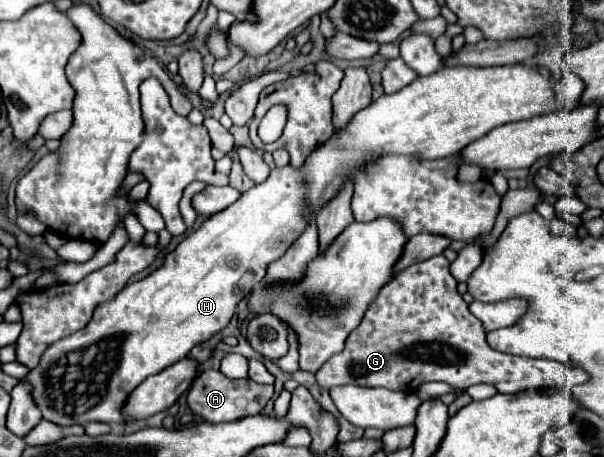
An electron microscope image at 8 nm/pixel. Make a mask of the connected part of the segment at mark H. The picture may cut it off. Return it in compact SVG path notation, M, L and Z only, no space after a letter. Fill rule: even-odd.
M508 64L498 68L446 66L430 76L416 78L396 94L380 96L368 108L360 110L344 130L336 132L324 146L320 146L306 160L306 166L274 168L266 182L244 192L232 206L210 216L196 232L186 236L174 252L166 254L164 264L158 270L144 280L128 284L112 300L98 304L86 328L48 346L40 364L26 376L26 382L32 386L30 394L42 412L42 418L58 426L84 426L88 422L124 424L126 416L122 414L122 408L130 392L148 376L158 374L166 366L186 358L194 346L206 342L212 334L226 328L236 304L264 280L268 264L280 258L304 232L304 212L308 210L304 206L304 198L318 212L322 204L326 204L340 190L346 178L354 178L366 162L378 160L382 154L412 154L428 160L446 158L458 154L462 148L466 148L466 144L486 136L496 126L554 110L576 108L582 92L584 82L578 76L570 78L568 82L562 74L552 74L546 70L542 72L532 64Z

